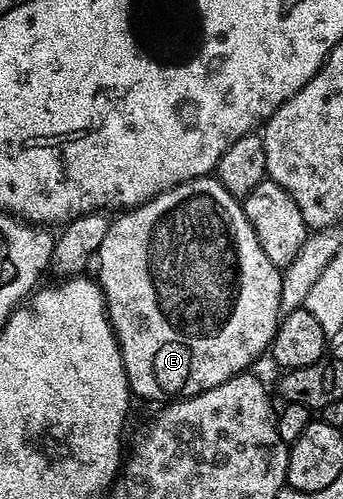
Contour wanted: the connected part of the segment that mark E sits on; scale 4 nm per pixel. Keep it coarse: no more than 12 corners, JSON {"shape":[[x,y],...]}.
{"shape":[[215,176],[98,251],[137,398],[269,352],[282,273]]}

